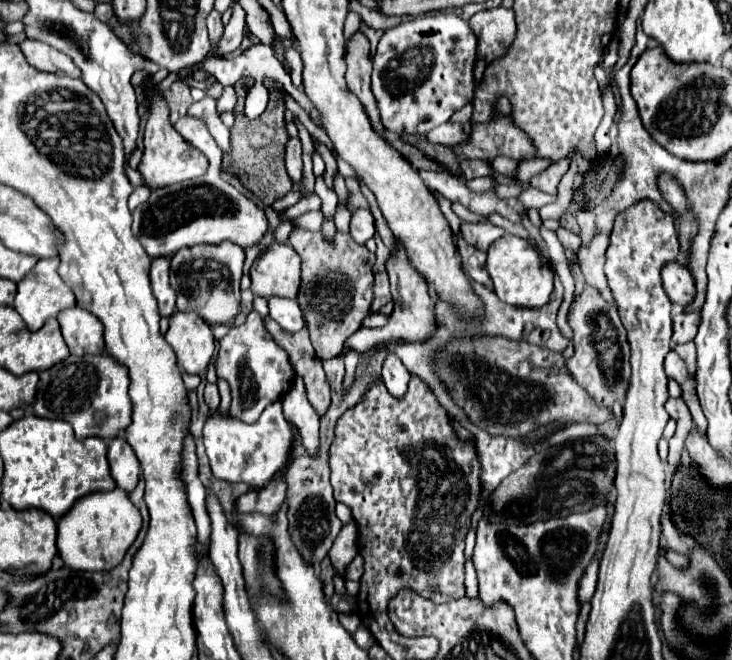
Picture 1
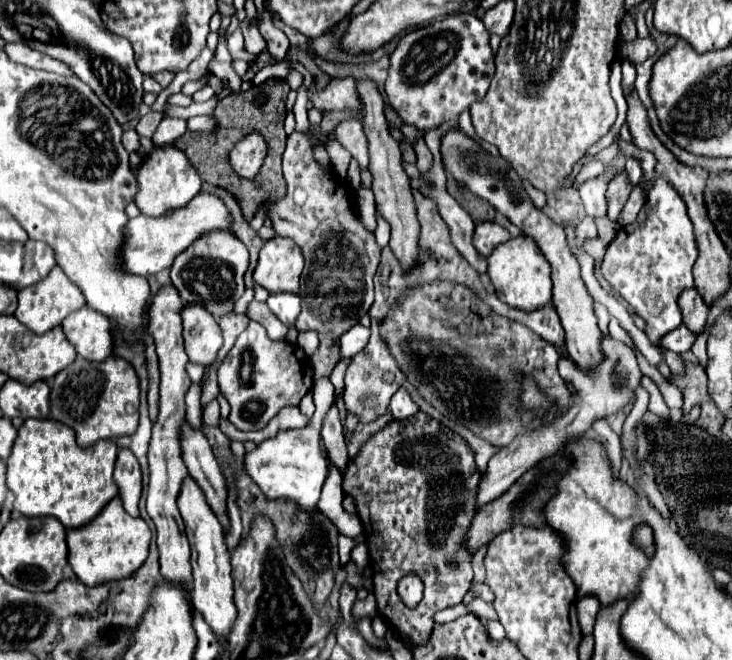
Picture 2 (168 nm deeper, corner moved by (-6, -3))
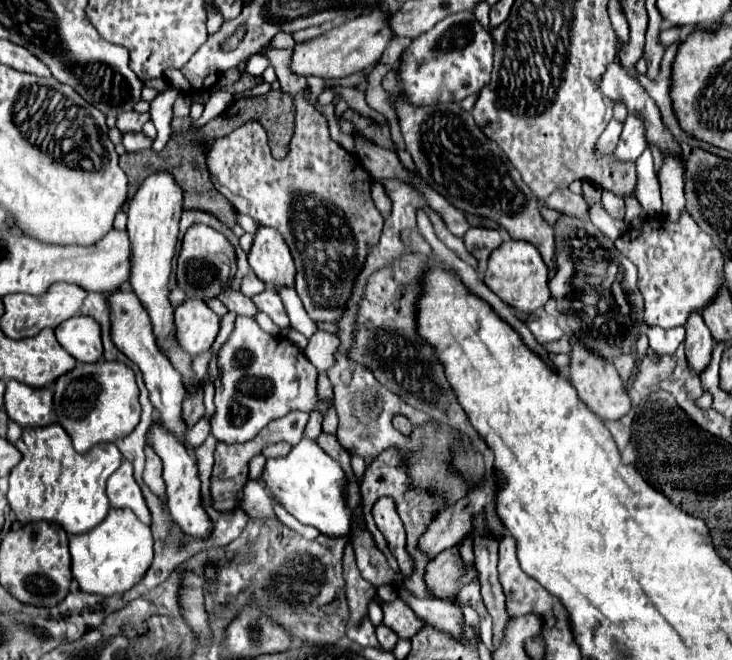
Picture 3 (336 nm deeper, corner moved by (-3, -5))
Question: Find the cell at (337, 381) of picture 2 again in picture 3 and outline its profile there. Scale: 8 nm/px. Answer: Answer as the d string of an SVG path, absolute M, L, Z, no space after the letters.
M330 409L330 411L324 415L322 431L324 431L324 433L334 435L334 433L336 433L336 425L338 425L338 415L336 415L336 411L334 411L334 409Z

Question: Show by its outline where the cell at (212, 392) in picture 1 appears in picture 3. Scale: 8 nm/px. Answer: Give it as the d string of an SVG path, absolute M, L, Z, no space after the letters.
M202 417L186 435L186 441L184 441L184 447L188 451L194 451L196 447L200 447L204 443L204 439L210 435L210 421L206 417Z

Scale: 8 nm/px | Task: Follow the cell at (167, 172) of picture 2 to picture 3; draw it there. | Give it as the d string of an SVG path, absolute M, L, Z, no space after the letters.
M154 173L150 175L132 197L128 207L128 237L132 245L132 259L130 259L130 287L140 299L142 307L150 315L152 331L156 335L156 345L168 357L172 367L182 375L186 397L192 397L200 389L200 381L192 369L192 357L182 351L174 337L174 307L168 299L168 279L172 271L172 257L178 241L178 221L182 215L182 201L184 195L176 185L170 173Z

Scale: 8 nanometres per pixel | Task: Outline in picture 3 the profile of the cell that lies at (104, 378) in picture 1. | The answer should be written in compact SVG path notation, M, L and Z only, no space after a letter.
M120 361L78 363L54 385L54 411L58 415L58 423L72 437L74 449L78 453L86 453L98 443L116 441L132 433L132 429L140 421L134 371Z

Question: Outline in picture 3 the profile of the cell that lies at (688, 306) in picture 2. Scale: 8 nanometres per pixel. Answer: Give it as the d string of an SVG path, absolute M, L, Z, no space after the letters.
M692 313L686 327L686 359L688 359L688 367L700 375L712 359L712 349L714 349L714 339L702 319L702 315Z

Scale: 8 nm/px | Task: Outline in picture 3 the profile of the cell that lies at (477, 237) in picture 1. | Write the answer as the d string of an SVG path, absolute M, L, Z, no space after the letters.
M470 227L464 235L466 249L478 259L486 261L488 255L502 243L502 237L496 229L486 229L486 227Z

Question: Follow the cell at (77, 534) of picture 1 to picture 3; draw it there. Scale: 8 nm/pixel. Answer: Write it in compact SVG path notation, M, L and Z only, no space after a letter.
M110 509L106 519L84 535L70 537L72 575L84 593L116 595L130 591L146 575L154 557L150 527L140 523L128 509Z

